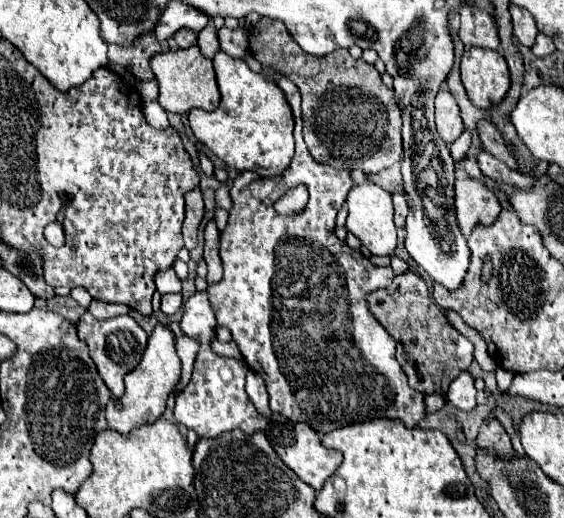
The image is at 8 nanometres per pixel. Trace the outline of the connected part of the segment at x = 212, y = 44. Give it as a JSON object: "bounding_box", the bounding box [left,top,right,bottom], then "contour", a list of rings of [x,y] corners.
{"bounding_box":[198,22,220,58],"contour":[[[212,22],[198,34],[198,46],[206,58],[212,58],[212,54],[216,54],[216,50],[220,48],[218,34],[216,34],[216,28]]]}

